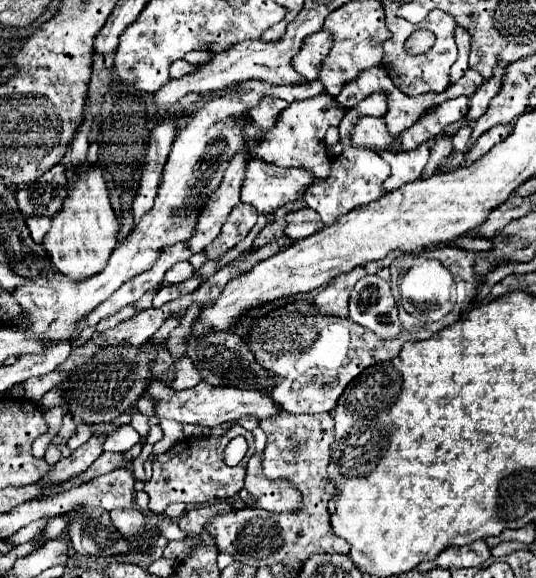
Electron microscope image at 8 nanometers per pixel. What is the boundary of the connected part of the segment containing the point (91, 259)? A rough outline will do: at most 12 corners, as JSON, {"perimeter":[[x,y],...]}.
{"perimeter":[[83,165],[41,247],[81,281],[105,269],[119,221]]}

